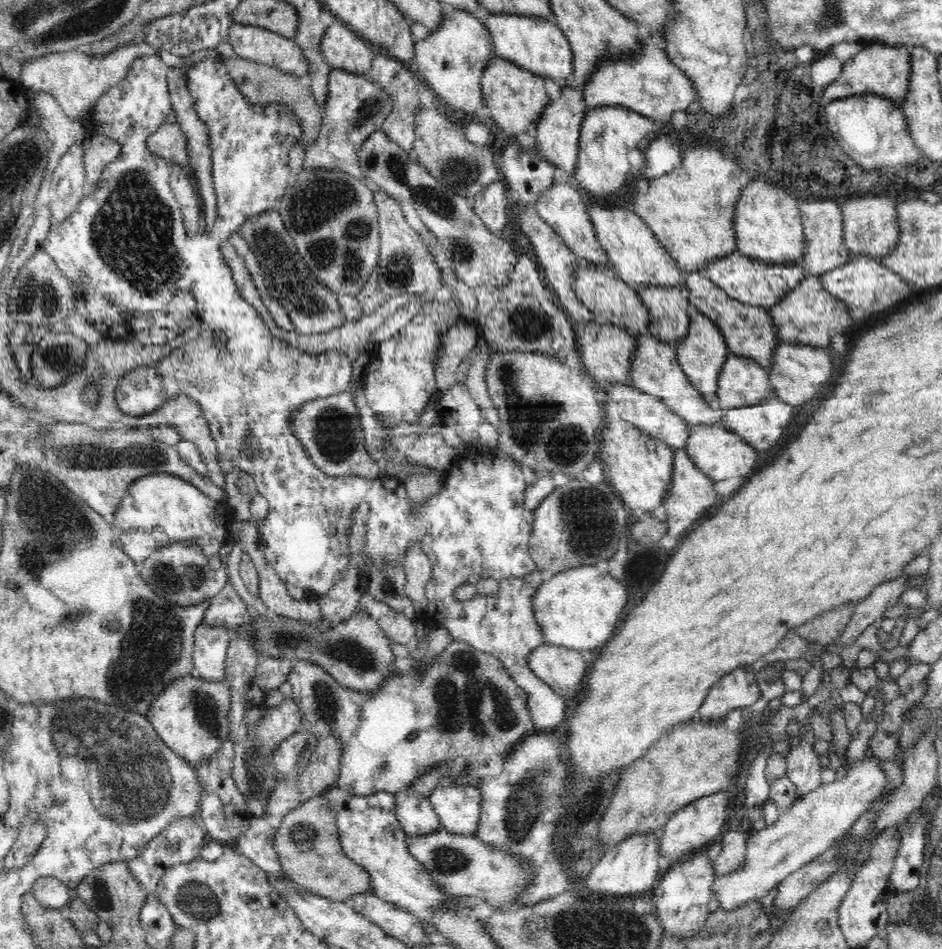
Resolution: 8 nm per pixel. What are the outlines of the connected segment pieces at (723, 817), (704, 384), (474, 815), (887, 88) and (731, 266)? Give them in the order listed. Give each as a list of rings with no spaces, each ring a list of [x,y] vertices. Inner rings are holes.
[[[727,789],[709,796],[702,796],[699,800],[694,800],[694,803],[688,803],[684,808],[679,808],[670,816],[660,832],[658,843],[660,843],[661,856],[676,860],[678,856],[693,849],[715,842],[729,826],[731,817],[728,814],[728,803],[732,795],[733,790]]]
[[[689,307],[690,326],[684,340],[680,340],[674,345],[678,363],[682,367],[690,383],[704,395],[704,399],[710,403],[713,409],[720,409],[718,395],[716,394],[719,386],[719,377],[722,373],[722,364],[726,362],[726,356],[730,353],[728,345],[724,340],[724,335],[720,331],[720,327],[710,321],[698,308]]]
[[[438,786],[428,798],[442,828],[451,833],[476,835],[482,812],[482,796],[476,786]]]
[[[863,42],[862,50],[844,64],[838,80],[824,87],[822,104],[832,100],[845,99],[846,96],[874,93],[902,105],[910,86],[910,48],[886,44]]]
[[[738,250],[714,260],[714,263],[708,264],[702,271],[713,284],[720,287],[731,299],[766,309],[778,304],[789,289],[796,288],[804,278],[808,277],[799,262],[792,265],[776,265],[743,256]]]

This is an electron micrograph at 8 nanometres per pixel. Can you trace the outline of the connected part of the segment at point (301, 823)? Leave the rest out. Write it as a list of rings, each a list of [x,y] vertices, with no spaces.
[[[320,795],[310,798],[282,817],[280,826],[274,830],[274,847],[278,852],[286,876],[308,892],[317,893],[322,898],[342,903],[346,903],[346,900],[349,900],[354,894],[372,893],[370,873],[360,864],[355,864],[350,858],[347,858],[343,852],[334,811],[330,809],[330,799],[322,798]]]

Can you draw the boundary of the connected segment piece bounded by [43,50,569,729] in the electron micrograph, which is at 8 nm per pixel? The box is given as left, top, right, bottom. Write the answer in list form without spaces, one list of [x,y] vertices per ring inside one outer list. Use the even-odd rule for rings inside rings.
[[[153,50],[149,53],[144,53],[142,56],[133,60],[130,65],[129,71],[126,76],[119,80],[112,88],[109,88],[102,96],[98,99],[98,102],[94,105],[94,118],[91,119],[90,129],[98,134],[107,136],[112,140],[116,141],[121,145],[120,156],[114,162],[107,164],[106,168],[102,171],[102,178],[99,180],[98,186],[94,188],[94,192],[85,194],[84,198],[80,200],[78,208],[75,208],[74,212],[66,218],[66,222],[62,222],[62,226],[52,226],[50,230],[50,236],[47,240],[43,242],[43,250],[55,261],[58,269],[67,277],[67,280],[74,288],[78,285],[78,291],[82,291],[82,296],[86,302],[86,307],[88,309],[89,316],[87,318],[88,322],[99,332],[100,335],[105,339],[110,339],[114,341],[124,341],[132,333],[128,325],[129,318],[132,317],[127,311],[140,311],[140,313],[154,313],[161,311],[170,304],[171,299],[174,295],[181,294],[183,290],[190,290],[194,293],[194,297],[197,303],[197,310],[195,318],[200,320],[201,326],[200,331],[195,338],[190,339],[185,342],[183,346],[176,346],[175,349],[168,355],[167,359],[162,362],[158,362],[153,366],[147,367],[142,365],[141,367],[136,367],[129,374],[126,374],[122,378],[122,381],[115,390],[115,398],[119,404],[120,410],[122,412],[134,415],[134,416],[144,416],[145,414],[154,412],[157,408],[160,408],[166,401],[171,399],[173,396],[178,394],[185,394],[189,396],[192,400],[196,401],[203,410],[204,418],[209,422],[209,429],[211,430],[211,435],[217,444],[217,450],[223,454],[225,457],[230,458],[234,467],[238,469],[244,469],[246,473],[254,477],[254,482],[257,486],[257,492],[266,497],[266,502],[268,502],[268,512],[266,518],[258,523],[257,527],[261,536],[261,540],[265,543],[265,557],[267,561],[274,567],[274,570],[278,573],[278,576],[285,581],[288,585],[292,584],[294,586],[305,589],[308,592],[314,592],[316,598],[325,595],[333,586],[342,580],[342,572],[346,570],[348,566],[348,554],[350,554],[350,545],[348,545],[348,530],[350,530],[350,522],[352,517],[352,512],[362,502],[368,504],[370,512],[368,518],[368,527],[366,533],[366,546],[363,554],[364,567],[365,560],[373,560],[375,564],[382,564],[382,562],[399,562],[403,564],[404,552],[412,546],[412,544],[420,544],[423,551],[427,554],[428,560],[432,563],[432,576],[427,582],[427,589],[425,590],[425,595],[427,596],[427,604],[430,604],[429,611],[426,611],[425,615],[435,621],[441,621],[441,625],[445,626],[449,633],[452,635],[454,641],[462,641],[468,643],[471,647],[476,650],[486,652],[488,654],[494,655],[502,664],[503,667],[508,671],[510,678],[515,680],[524,692],[526,692],[526,698],[528,699],[528,708],[531,712],[531,720],[537,729],[550,728],[554,729],[562,720],[566,720],[566,712],[568,709],[568,700],[565,697],[560,697],[558,694],[554,693],[554,689],[546,684],[546,682],[539,679],[532,669],[528,667],[528,654],[538,648],[540,644],[546,643],[540,627],[538,627],[538,621],[534,618],[534,607],[532,607],[532,598],[534,592],[538,592],[538,586],[542,584],[542,574],[538,570],[534,559],[530,554],[530,536],[532,536],[532,524],[528,523],[524,517],[524,490],[526,490],[526,480],[522,475],[522,470],[520,466],[516,464],[509,456],[506,454],[499,454],[499,458],[493,459],[493,453],[495,449],[488,449],[486,451],[478,451],[477,449],[470,448],[470,451],[463,457],[457,457],[455,461],[446,468],[446,480],[444,480],[444,486],[437,492],[436,495],[432,495],[417,512],[418,516],[410,515],[410,499],[406,495],[406,488],[404,481],[397,477],[389,477],[381,475],[375,479],[362,478],[361,476],[328,476],[325,472],[322,472],[316,465],[315,462],[310,458],[310,455],[304,451],[302,443],[298,440],[298,437],[294,434],[292,430],[292,412],[297,408],[300,408],[302,404],[310,400],[316,400],[317,398],[326,398],[327,396],[332,396],[338,394],[339,392],[347,391],[350,388],[348,384],[348,356],[344,354],[338,354],[334,350],[328,350],[324,354],[302,354],[298,352],[298,349],[293,348],[293,343],[291,340],[281,340],[277,336],[274,336],[269,332],[269,328],[264,324],[264,320],[258,315],[258,312],[250,305],[248,302],[244,301],[241,292],[238,290],[235,284],[232,270],[228,267],[228,264],[224,260],[224,256],[221,252],[221,245],[230,239],[232,232],[239,232],[242,228],[242,224],[248,220],[252,220],[254,216],[258,216],[266,210],[270,210],[275,204],[280,204],[281,196],[286,192],[287,188],[291,184],[290,166],[288,162],[288,156],[290,156],[290,150],[294,144],[298,144],[298,141],[302,141],[302,125],[298,121],[298,117],[294,116],[294,111],[290,111],[290,107],[282,105],[282,103],[268,103],[254,104],[246,99],[246,95],[240,91],[238,85],[234,83],[234,79],[228,75],[228,68],[220,60],[216,61],[212,58],[205,58],[200,62],[193,65],[192,68],[186,70],[187,73],[187,85],[190,89],[190,97],[192,97],[193,107],[196,113],[200,117],[200,120],[206,124],[208,127],[211,157],[213,160],[213,181],[214,190],[217,196],[217,216],[212,226],[212,230],[205,230],[202,234],[188,235],[185,229],[185,224],[182,224],[182,213],[179,206],[177,198],[172,192],[169,186],[169,163],[158,155],[155,155],[146,144],[148,136],[152,132],[156,132],[164,123],[164,119],[173,110],[173,105],[171,104],[171,96],[169,95],[169,84],[167,81],[168,65],[156,54]],[[246,436],[250,438],[256,438],[260,443],[260,449],[257,453],[248,456],[248,449],[242,447],[242,440],[246,440]],[[470,574],[478,574],[480,578],[494,578],[500,581],[500,586],[498,590],[491,595],[481,595],[477,593],[474,598],[470,600],[459,599],[455,590],[462,586],[466,582],[466,578]]]

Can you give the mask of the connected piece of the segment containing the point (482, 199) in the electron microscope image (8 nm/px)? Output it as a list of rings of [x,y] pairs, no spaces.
[[[500,180],[484,188],[471,201],[474,212],[495,236],[500,236],[504,226],[508,224],[508,193],[508,186],[504,180]]]

